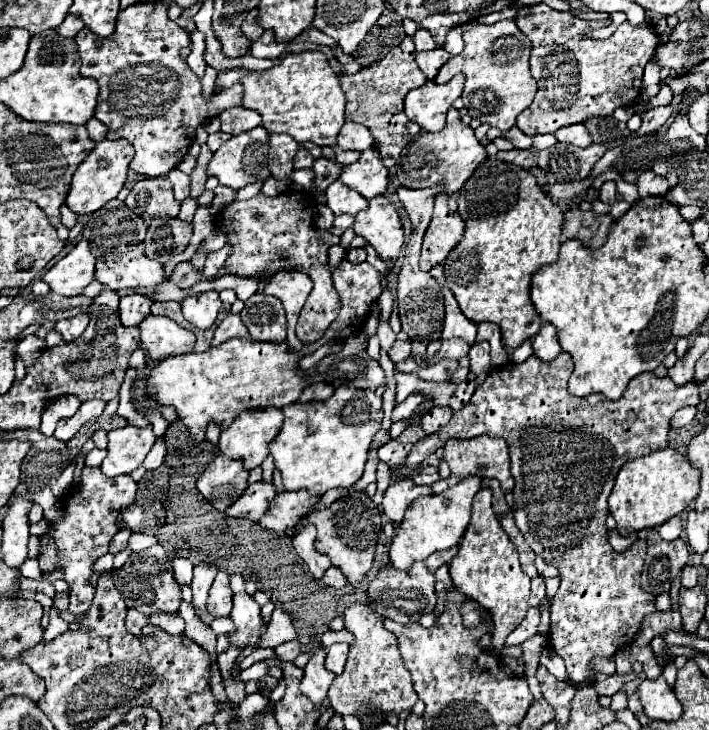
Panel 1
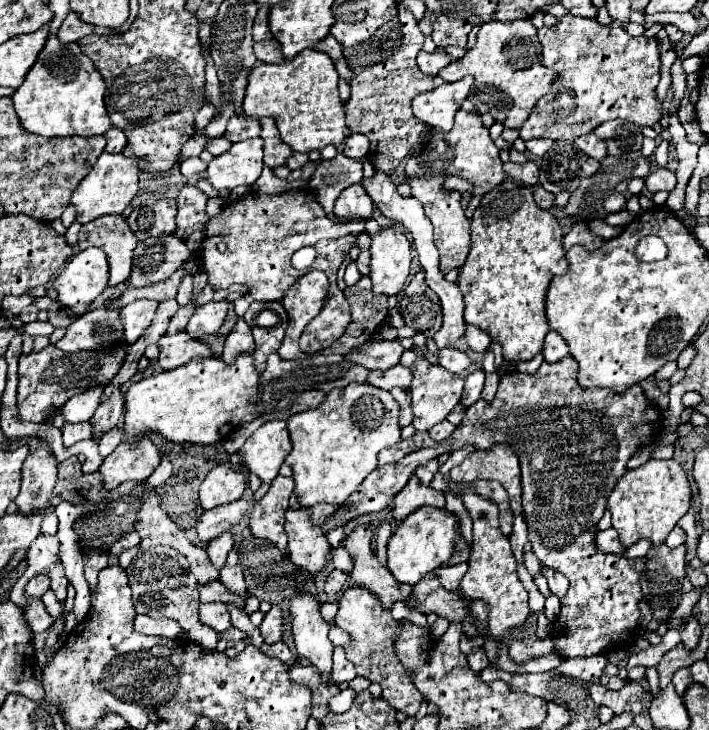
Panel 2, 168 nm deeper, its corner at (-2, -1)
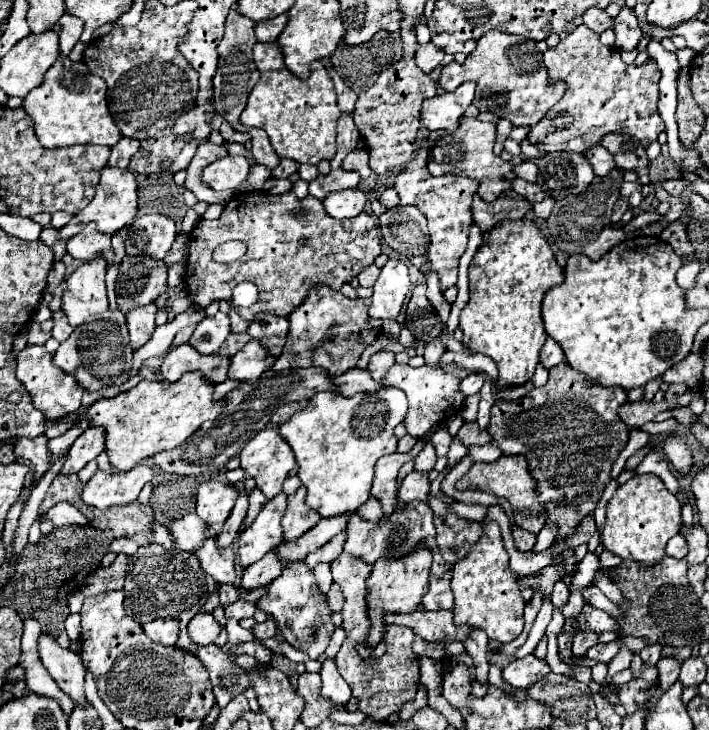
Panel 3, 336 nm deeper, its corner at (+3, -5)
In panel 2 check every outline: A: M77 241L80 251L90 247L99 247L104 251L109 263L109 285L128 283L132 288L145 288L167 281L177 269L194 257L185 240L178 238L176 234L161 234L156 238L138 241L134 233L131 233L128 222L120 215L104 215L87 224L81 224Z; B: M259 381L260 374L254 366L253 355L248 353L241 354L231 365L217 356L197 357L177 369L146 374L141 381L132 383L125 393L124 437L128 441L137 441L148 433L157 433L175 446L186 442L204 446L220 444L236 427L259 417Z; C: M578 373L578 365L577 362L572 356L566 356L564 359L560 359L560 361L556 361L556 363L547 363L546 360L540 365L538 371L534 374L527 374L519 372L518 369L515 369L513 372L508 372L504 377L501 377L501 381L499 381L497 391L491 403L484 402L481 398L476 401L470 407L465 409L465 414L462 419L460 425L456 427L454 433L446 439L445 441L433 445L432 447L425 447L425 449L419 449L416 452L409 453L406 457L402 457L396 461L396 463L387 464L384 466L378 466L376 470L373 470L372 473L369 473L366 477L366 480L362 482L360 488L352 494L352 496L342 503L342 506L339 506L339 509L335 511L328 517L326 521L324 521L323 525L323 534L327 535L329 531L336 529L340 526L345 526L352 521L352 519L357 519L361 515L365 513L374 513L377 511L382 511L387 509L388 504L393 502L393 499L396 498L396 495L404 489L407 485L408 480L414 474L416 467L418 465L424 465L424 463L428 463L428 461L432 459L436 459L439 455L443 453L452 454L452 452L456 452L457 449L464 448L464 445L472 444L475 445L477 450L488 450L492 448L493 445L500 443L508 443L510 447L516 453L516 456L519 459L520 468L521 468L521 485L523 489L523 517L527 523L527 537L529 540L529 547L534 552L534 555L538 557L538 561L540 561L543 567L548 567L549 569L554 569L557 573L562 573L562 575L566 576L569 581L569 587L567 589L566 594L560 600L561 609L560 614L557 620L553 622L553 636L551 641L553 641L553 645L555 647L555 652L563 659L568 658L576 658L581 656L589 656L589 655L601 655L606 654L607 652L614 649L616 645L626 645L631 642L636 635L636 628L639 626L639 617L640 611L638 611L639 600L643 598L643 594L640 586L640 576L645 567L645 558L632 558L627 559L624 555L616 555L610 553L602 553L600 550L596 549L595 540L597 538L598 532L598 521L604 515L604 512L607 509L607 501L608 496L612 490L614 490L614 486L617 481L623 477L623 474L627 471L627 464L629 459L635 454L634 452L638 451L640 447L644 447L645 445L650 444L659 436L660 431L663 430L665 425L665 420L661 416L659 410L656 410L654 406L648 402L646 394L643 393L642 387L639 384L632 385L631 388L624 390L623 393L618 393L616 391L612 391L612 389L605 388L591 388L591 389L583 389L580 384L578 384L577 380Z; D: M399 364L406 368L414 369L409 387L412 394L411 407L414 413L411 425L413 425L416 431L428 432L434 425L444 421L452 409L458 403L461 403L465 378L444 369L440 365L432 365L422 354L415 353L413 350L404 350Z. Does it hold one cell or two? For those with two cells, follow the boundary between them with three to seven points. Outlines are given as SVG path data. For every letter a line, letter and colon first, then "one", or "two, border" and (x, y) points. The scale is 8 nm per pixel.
A: two, border (138, 241), (132, 250), (131, 271), (126, 279)
B: one
C: one
D: one

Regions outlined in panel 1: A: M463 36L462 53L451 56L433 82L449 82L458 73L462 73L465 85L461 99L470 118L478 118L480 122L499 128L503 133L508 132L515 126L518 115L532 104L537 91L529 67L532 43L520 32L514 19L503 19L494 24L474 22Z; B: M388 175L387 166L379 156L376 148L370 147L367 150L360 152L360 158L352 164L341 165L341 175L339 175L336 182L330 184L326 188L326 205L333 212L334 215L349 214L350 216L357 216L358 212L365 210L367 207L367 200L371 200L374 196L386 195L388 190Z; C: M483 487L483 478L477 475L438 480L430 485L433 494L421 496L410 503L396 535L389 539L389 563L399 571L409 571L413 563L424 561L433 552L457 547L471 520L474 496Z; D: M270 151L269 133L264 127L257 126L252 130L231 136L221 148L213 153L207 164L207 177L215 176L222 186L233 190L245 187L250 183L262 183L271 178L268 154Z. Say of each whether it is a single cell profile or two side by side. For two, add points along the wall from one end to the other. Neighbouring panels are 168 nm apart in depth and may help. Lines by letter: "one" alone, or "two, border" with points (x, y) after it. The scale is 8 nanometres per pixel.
A: one
B: two, border (337, 180), (357, 191), (366, 201)
C: two, border (463, 478), (444, 491), (433, 493)
D: one

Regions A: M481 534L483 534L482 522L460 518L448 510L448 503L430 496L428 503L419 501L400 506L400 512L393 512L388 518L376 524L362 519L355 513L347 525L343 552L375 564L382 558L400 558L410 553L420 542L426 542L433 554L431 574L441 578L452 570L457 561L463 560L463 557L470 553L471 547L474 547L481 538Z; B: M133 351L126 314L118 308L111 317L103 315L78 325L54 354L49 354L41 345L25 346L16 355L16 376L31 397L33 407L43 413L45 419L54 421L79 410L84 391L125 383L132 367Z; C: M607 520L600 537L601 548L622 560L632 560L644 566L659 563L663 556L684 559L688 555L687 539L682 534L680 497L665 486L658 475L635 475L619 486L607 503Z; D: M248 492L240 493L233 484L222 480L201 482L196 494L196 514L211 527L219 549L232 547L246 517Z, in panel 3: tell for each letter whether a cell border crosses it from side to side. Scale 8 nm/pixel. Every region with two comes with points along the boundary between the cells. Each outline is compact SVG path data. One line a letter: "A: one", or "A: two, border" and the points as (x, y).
A: two, border (427, 504), (433, 513), (436, 547), (440, 555), (452, 565)
B: two, border (52, 354), (51, 361), (66, 372), (70, 372), (84, 390)
C: two, border (681, 531), (677, 532), (666, 543), (664, 548), (666, 555)
D: two, border (240, 493), (230, 513), (219, 528), (219, 532), (215, 535)

